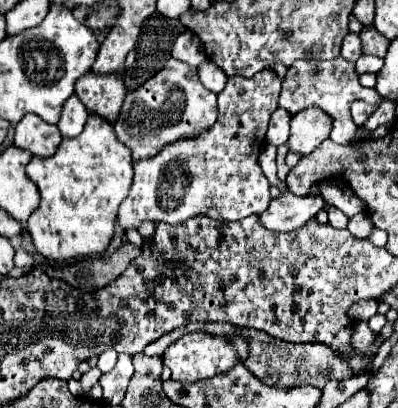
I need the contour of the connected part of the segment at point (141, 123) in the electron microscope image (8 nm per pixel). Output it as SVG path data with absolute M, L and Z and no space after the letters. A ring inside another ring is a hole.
M169 59L151 79L125 95L125 103L113 123L117 139L133 151L133 159L153 157L167 143L195 135L207 129L217 119L217 95L205 89L197 77L197 69L183 61Z

